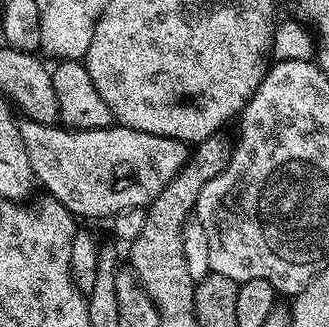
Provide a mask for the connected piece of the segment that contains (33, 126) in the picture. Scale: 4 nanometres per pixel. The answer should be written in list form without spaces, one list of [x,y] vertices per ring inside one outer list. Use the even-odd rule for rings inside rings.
[[[22,118],[18,120],[18,129],[20,138],[24,138],[24,150],[28,150],[28,162],[32,162],[35,181],[41,187],[43,184],[75,218],[113,218],[133,208],[146,208],[176,178],[188,155],[184,142],[121,126],[71,130]]]

